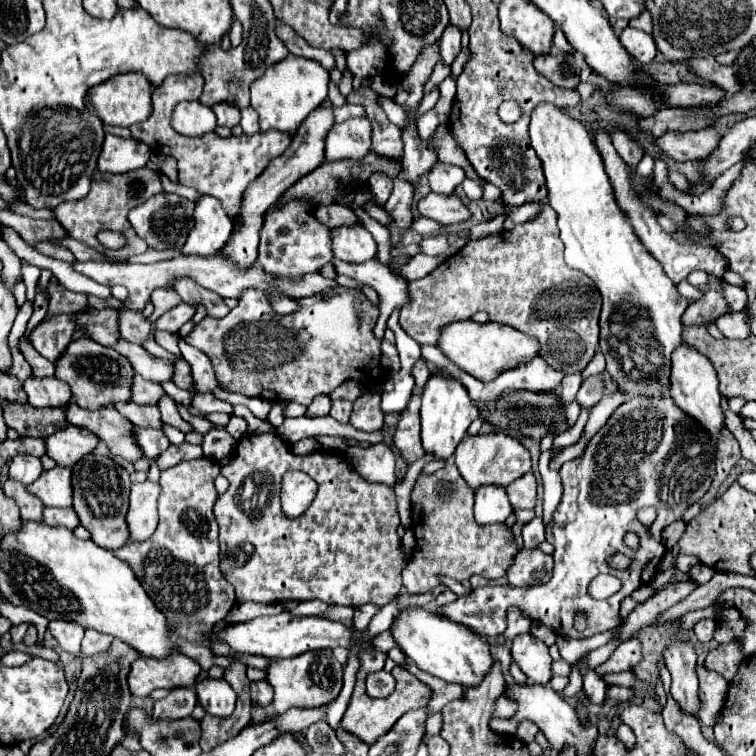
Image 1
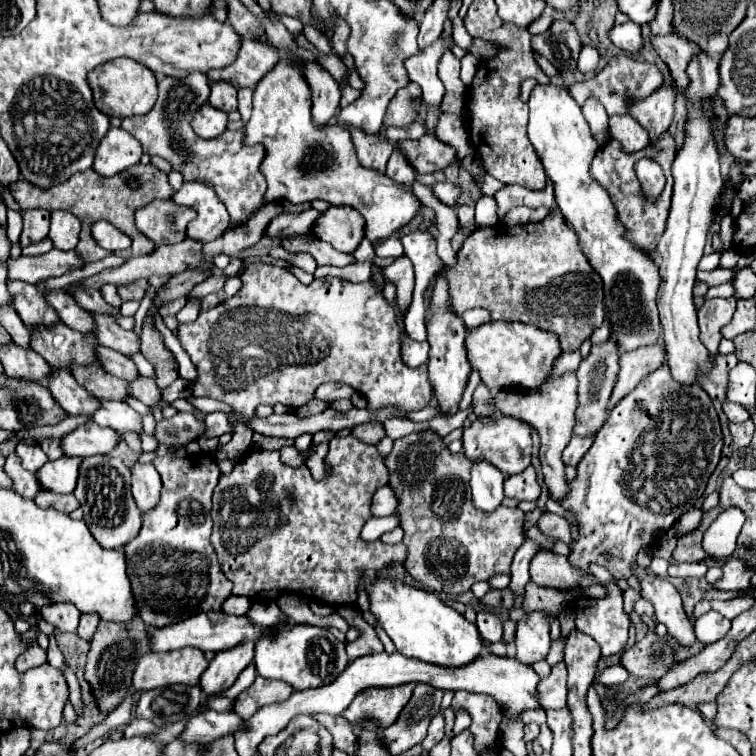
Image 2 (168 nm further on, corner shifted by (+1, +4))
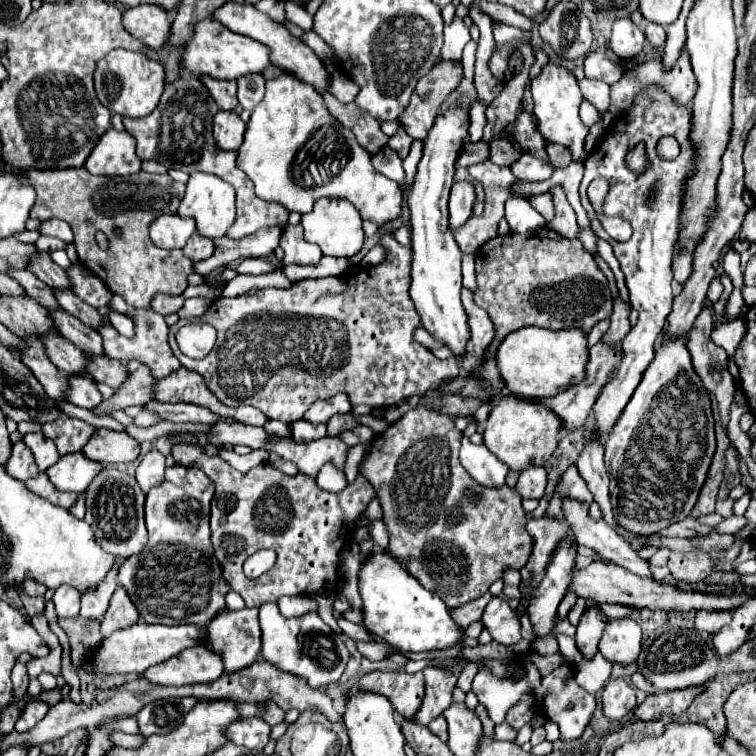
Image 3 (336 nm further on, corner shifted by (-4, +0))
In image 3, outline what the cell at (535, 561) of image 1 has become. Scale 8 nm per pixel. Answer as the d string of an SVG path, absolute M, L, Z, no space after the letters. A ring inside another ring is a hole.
M591 563L589 567L581 569L573 565L571 569L571 583L569 589L577 593L577 597L583 597L587 601L609 601L609 603L625 603L633 605L637 609L661 609L661 611L697 611L697 609L735 609L745 601L745 595L731 595L731 597L721 597L721 595L705 595L705 593L695 593L695 591L683 591L677 585L671 583L659 583L659 581L645 581L617 565L603 565L603 563Z

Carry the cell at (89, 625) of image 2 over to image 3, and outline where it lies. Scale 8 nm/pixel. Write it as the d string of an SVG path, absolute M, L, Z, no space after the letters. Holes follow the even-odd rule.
M113 569L113 577L109 577L109 581L105 581L105 585L101 585L101 589L97 589L97 593L93 593L93 597L81 597L81 617L91 621L91 619L101 619L109 607L109 599L113 595L113 591L117 589L117 569Z

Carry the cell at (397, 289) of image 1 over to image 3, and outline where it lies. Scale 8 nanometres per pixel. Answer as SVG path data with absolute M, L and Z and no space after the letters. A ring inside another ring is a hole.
M287 225L281 237L281 247L285 251L283 265L317 265L323 257L315 243L305 241L301 225Z

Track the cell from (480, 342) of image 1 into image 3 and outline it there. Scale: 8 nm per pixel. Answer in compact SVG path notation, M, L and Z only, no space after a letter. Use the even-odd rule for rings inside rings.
M523 327L509 333L495 351L497 371L505 389L517 397L551 397L585 377L587 333L581 329L551 331Z

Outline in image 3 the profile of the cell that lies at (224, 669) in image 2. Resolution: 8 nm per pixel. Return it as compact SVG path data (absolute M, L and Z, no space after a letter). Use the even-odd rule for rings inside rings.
M259 609L227 611L215 617L207 629L213 651L223 659L225 673L237 673L253 665L261 651Z

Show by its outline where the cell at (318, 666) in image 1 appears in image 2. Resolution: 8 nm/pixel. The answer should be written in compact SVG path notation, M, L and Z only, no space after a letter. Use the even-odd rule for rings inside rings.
M274 625L272 629L280 629L272 641L268 637L260 637L256 641L256 653L254 653L254 665L258 675L266 679L282 679L284 683L292 685L296 691L302 689L314 689L320 685L332 683L348 665L346 657L346 643L338 641L328 629L314 627L314 625Z

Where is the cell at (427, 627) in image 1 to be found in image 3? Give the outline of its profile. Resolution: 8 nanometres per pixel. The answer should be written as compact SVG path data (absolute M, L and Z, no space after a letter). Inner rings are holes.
M373 553L359 571L359 593L363 599L363 623L369 631L377 633L379 637L387 639L393 647L399 647L403 651L435 651L435 649L447 649L465 639L465 631L453 621L449 615L447 605L437 597L435 593L429 593L419 585L419 581L409 575L397 561L393 561L385 553Z

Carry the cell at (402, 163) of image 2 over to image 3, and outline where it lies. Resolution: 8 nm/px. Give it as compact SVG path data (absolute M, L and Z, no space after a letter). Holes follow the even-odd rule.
M401 129L401 133L397 133L397 135L393 135L393 137L389 139L389 147L391 147L393 151L397 151L401 159L405 159L407 153L409 153L409 145L411 145L411 141L413 141L413 139Z

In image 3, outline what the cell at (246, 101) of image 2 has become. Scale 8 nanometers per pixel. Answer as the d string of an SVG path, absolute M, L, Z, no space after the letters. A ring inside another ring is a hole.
M255 73L237 79L237 83L239 83L239 105L245 111L253 111L253 107L259 105L265 95L265 79Z

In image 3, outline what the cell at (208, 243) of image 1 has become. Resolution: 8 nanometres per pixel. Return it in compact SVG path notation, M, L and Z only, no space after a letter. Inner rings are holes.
M193 173L187 183L185 197L179 205L179 213L183 213L185 217L193 217L197 221L197 231L203 237L207 237L207 239L225 237L227 229L235 221L235 189L227 181L221 181L215 175Z

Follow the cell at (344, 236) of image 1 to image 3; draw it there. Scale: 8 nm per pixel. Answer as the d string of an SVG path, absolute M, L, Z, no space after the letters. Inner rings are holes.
M321 199L315 203L313 211L303 215L301 225L305 229L305 239L321 247L323 255L331 257L353 257L363 247L363 229L359 211L345 199Z

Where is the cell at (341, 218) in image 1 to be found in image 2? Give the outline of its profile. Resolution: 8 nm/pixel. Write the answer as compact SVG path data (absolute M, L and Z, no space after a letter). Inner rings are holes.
M308 209L302 213L282 213L272 221L272 225L266 227L264 235L270 239L276 239L276 237L282 239L282 237L290 237L294 233L308 233L318 215L320 215L320 211L314 211L314 209Z

